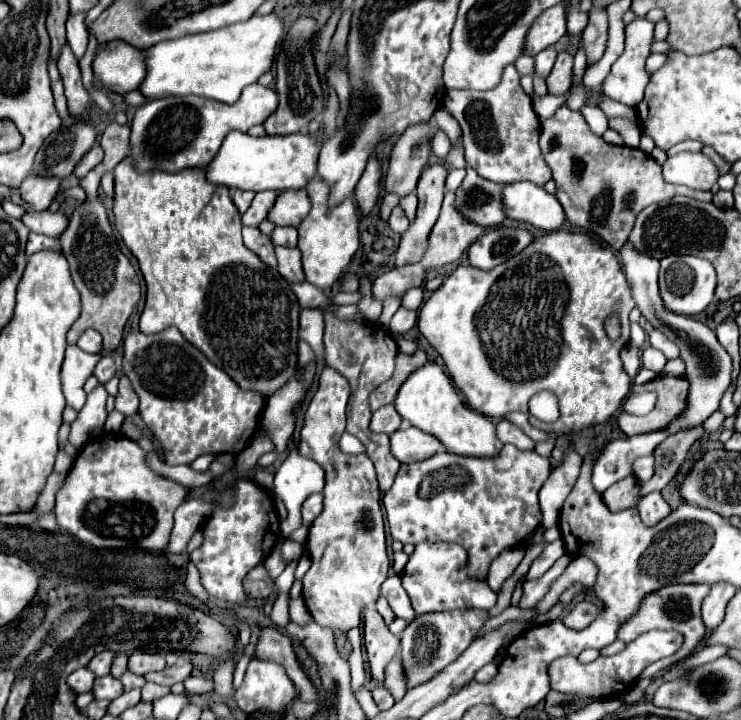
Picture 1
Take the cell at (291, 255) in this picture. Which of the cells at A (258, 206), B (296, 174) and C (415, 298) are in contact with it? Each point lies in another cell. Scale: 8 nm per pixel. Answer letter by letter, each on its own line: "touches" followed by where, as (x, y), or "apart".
A: apart
B: apart
C: apart

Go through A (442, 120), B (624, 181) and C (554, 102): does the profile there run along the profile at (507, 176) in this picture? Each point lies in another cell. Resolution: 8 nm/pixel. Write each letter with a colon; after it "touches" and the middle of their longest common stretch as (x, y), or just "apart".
A: touches (456, 120)
B: touches (541, 151)
C: touches (534, 109)

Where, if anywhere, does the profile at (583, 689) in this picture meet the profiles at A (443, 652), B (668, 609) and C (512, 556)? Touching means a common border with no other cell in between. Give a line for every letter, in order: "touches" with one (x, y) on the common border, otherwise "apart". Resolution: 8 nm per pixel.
A: apart
B: touches (664, 630)
C: apart

